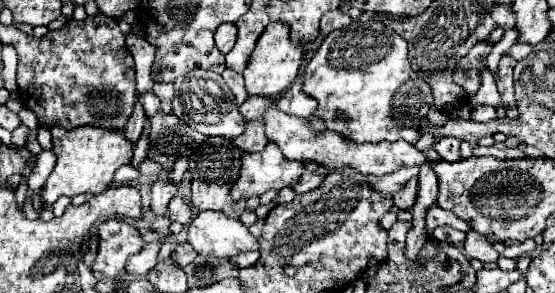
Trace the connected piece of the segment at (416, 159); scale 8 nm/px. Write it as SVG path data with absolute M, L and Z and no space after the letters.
M269 106L263 114L265 122L265 136L273 144L279 146L283 156L287 160L299 160L299 162L315 162L317 166L325 166L327 170L343 170L343 168L353 168L363 176L383 176L399 170L401 166L421 166L427 162L427 156L419 152L415 146L411 146L405 140L397 142L353 142L351 138L333 132L333 130L311 130L307 122L299 116L289 116L281 112L277 106Z

